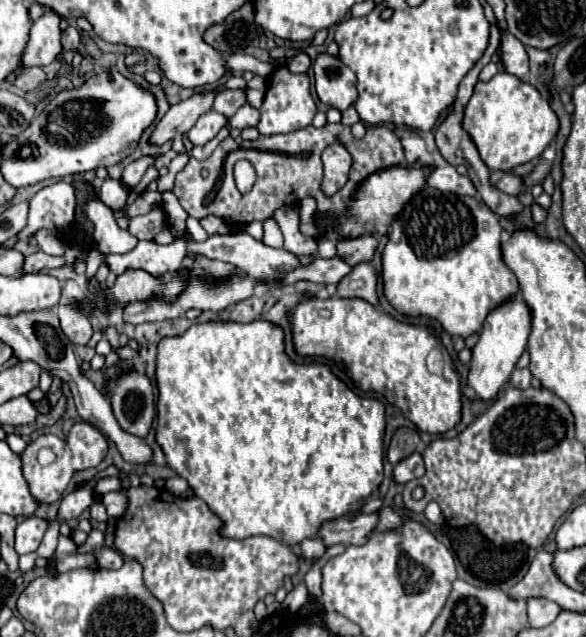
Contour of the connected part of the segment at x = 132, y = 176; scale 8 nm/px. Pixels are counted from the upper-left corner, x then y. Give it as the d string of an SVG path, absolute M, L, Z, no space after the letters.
M143 155L143 157L139 157L137 161L129 163L129 165L125 167L123 175L121 175L121 183L123 183L125 187L129 187L129 189L137 187L137 183L139 183L141 175L145 173L145 169L147 169L149 165L153 165L153 159L151 159L151 157L147 157L147 155Z

